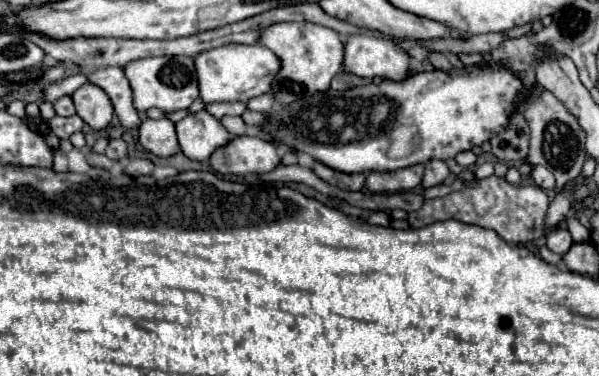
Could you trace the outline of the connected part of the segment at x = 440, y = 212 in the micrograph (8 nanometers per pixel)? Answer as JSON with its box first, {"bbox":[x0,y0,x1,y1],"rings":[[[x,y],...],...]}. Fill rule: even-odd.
{"bbox":[408,169,550,245],"rings":[[[466,169],[458,175],[458,179],[464,183],[460,191],[454,191],[446,197],[436,197],[430,201],[424,201],[420,211],[408,213],[410,227],[426,227],[436,221],[456,219],[470,225],[480,225],[486,229],[492,229],[498,233],[500,239],[512,245],[520,245],[526,241],[534,241],[544,235],[544,217],[550,205],[548,195],[544,189],[536,185],[510,185],[506,179],[498,175],[490,175],[486,179],[478,179],[474,171]]]}

